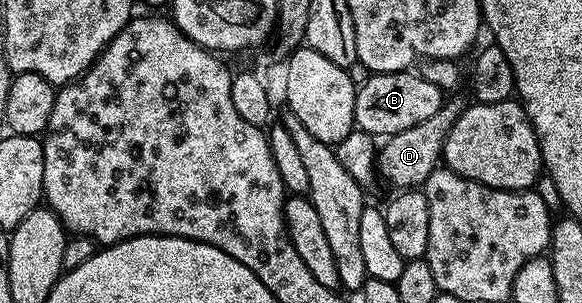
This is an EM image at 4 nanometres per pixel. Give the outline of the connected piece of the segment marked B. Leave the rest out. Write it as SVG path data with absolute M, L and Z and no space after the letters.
M412 70L392 71L386 75L373 73L366 83L357 87L353 121L356 130L365 131L374 137L388 137L403 129L411 129L411 125L419 125L419 121L427 121L440 109L442 102L443 92L431 85L431 81L427 81L420 73L414 73Z

